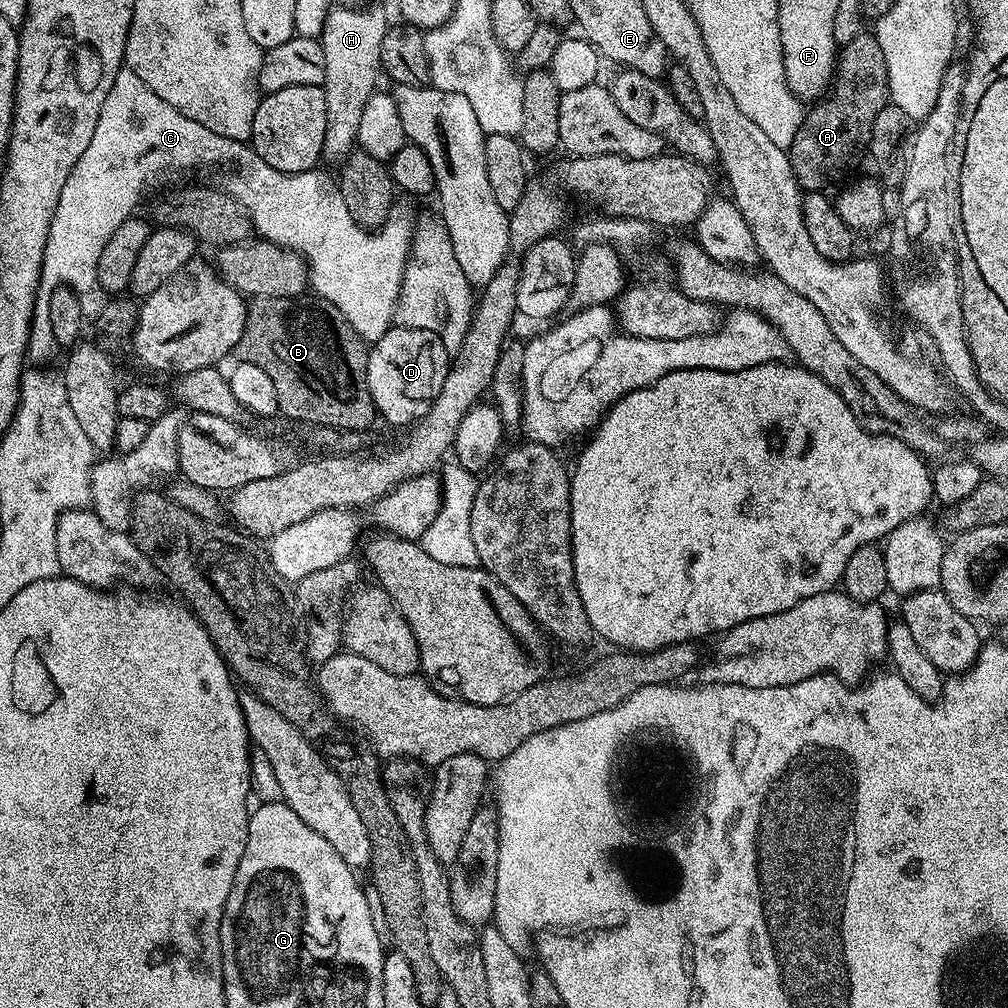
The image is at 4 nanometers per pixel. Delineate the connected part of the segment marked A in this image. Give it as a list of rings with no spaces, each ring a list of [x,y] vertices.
[[[862,30],[839,49],[830,91],[805,111],[798,134],[794,134],[794,142],[786,149],[801,189],[808,192],[827,189],[827,184],[834,183],[851,166],[855,156],[865,155],[874,118],[878,118],[878,110],[889,100],[882,46],[873,33],[871,36],[868,30]]]

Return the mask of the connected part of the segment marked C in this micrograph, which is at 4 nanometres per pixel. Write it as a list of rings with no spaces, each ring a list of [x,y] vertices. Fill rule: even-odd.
[[[121,70],[114,78],[114,86],[110,86],[110,94],[106,94],[106,102],[102,102],[98,126],[94,126],[94,138],[90,138],[90,146],[82,150],[82,158],[74,162],[68,184],[62,186],[62,198],[58,198],[54,227],[48,236],[47,283],[49,280],[49,285],[77,290],[93,287],[96,284],[98,257],[102,255],[102,246],[110,242],[110,234],[118,230],[120,223],[135,213],[132,211],[151,176],[156,176],[159,172],[180,172],[183,168],[216,168],[219,164],[229,164],[232,167],[226,191],[248,213],[253,229],[272,244],[298,252],[304,257],[311,291],[313,288],[320,295],[317,297],[334,305],[344,315],[346,322],[350,322],[361,340],[375,342],[383,338],[394,324],[404,267],[408,261],[408,252],[412,249],[414,219],[412,220],[411,214],[396,206],[375,231],[363,228],[350,214],[339,191],[333,185],[332,188],[328,185],[327,178],[320,170],[274,170],[245,141],[214,134],[214,130],[206,130],[202,122],[186,118],[186,114],[182,114],[182,110],[174,110],[170,102],[162,102],[162,98],[158,98],[158,94],[154,94],[154,90],[150,90],[150,86],[146,86],[146,82],[138,78],[138,74],[127,70]]]

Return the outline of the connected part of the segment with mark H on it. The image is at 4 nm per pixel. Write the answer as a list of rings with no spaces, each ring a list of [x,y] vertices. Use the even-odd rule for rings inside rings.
[[[333,6],[324,20],[324,28],[318,39],[322,54],[326,54],[326,78],[322,85],[326,94],[326,138],[324,156],[343,161],[357,147],[358,126],[362,122],[362,110],[377,91],[376,79],[382,76],[380,47],[382,38],[390,27],[380,8],[339,8]]]

